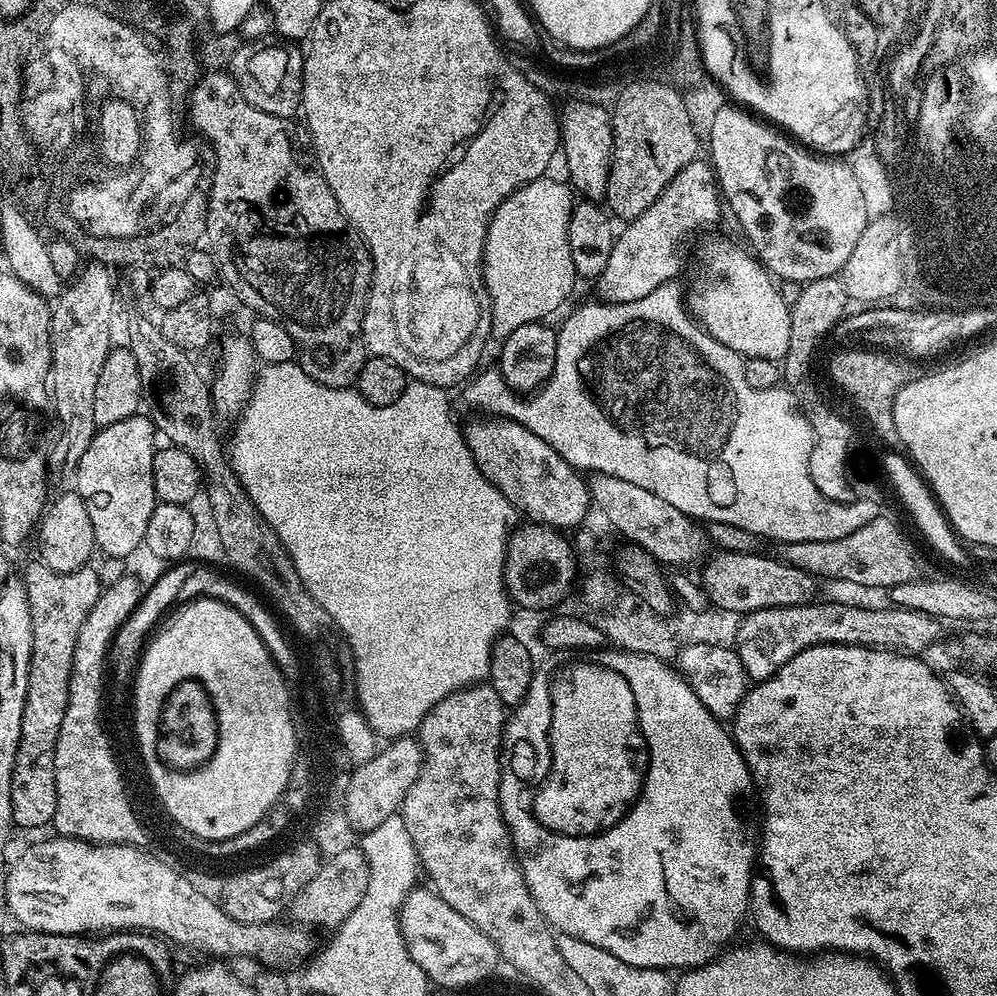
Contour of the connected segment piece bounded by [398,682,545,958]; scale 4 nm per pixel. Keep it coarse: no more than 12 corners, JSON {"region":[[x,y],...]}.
{"region":[[491,683],[431,708],[398,814],[419,867],[505,953],[540,952],[499,804]]}

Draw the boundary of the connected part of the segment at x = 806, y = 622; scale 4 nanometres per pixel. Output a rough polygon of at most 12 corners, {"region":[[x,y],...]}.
{"region":[[856,604],[763,608],[739,621],[749,681],[819,644],[909,654],[940,636],[914,610]]}

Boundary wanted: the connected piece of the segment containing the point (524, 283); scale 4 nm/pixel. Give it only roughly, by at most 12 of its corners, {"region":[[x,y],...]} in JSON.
{"region":[[541,178],[488,221],[492,336],[543,321],[578,284],[574,192]]}

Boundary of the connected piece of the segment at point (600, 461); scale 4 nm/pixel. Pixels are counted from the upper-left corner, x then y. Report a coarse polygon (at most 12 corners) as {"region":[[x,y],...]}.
{"region":[[679,283],[582,305],[527,398],[463,385],[571,468],[765,541],[846,538],[784,386]]}

